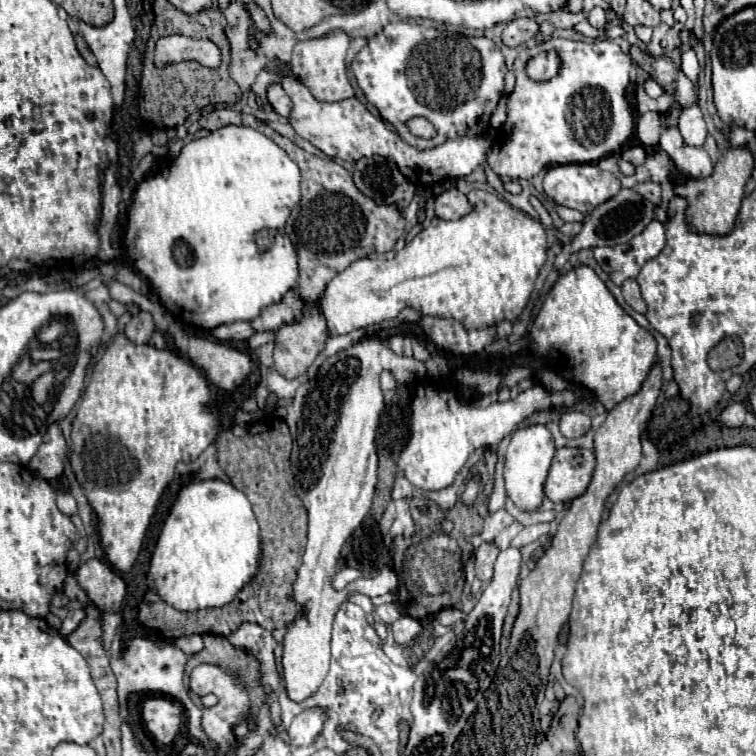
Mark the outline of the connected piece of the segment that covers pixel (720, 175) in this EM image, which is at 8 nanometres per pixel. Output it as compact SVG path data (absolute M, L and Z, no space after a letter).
M729 148L717 162L711 176L701 178L701 180L688 177L683 186L673 186L677 196L689 200L687 210L685 210L689 230L697 232L697 234L715 234L715 236L729 234L735 226L739 206L743 200L743 188L751 176L751 172L753 172L751 152L747 148Z

